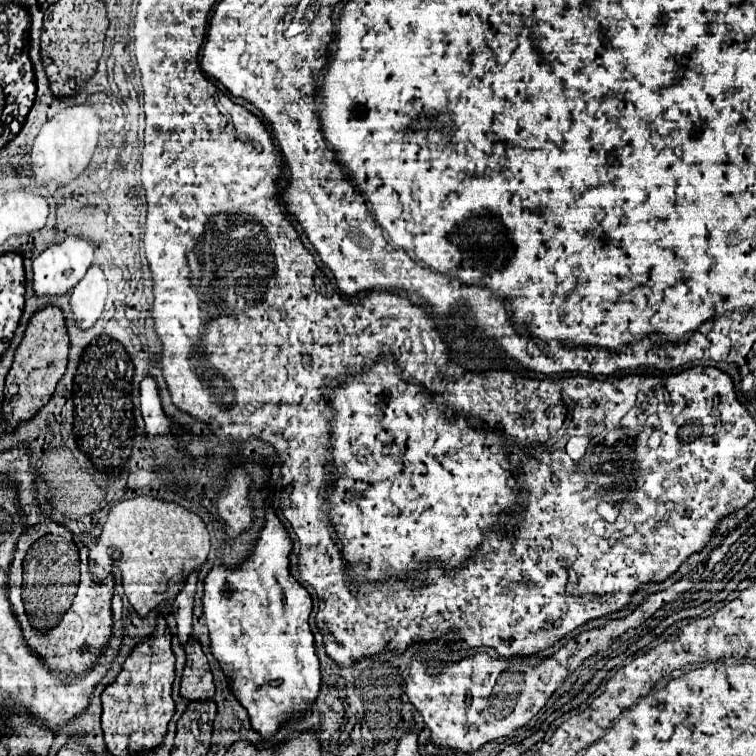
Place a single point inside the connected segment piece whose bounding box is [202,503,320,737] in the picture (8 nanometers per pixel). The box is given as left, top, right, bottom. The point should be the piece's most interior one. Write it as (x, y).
(257, 613)

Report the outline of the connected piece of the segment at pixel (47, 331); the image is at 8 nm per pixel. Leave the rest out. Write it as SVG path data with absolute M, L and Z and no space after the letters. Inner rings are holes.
M48 305L40 311L34 313L30 319L24 339L16 349L12 369L6 377L6 387L4 387L4 419L6 419L6 429L16 427L20 421L30 419L40 407L44 407L54 393L58 381L62 379L66 371L66 359L68 359L68 329L66 329L66 319L64 313Z

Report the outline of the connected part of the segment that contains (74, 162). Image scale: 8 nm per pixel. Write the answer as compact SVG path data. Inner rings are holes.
M88 101L68 105L58 115L48 119L40 129L38 137L34 139L34 145L30 151L30 167L38 183L48 187L60 187L72 181L74 177L78 177L90 163L90 157L96 149L100 123L102 119L98 115L98 107Z

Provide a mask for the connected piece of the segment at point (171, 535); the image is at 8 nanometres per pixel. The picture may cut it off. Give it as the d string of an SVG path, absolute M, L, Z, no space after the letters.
M138 495L110 509L98 541L88 547L92 579L100 581L118 569L130 605L144 617L158 603L178 595L186 573L200 569L210 551L210 535L204 521L182 505L152 495Z

